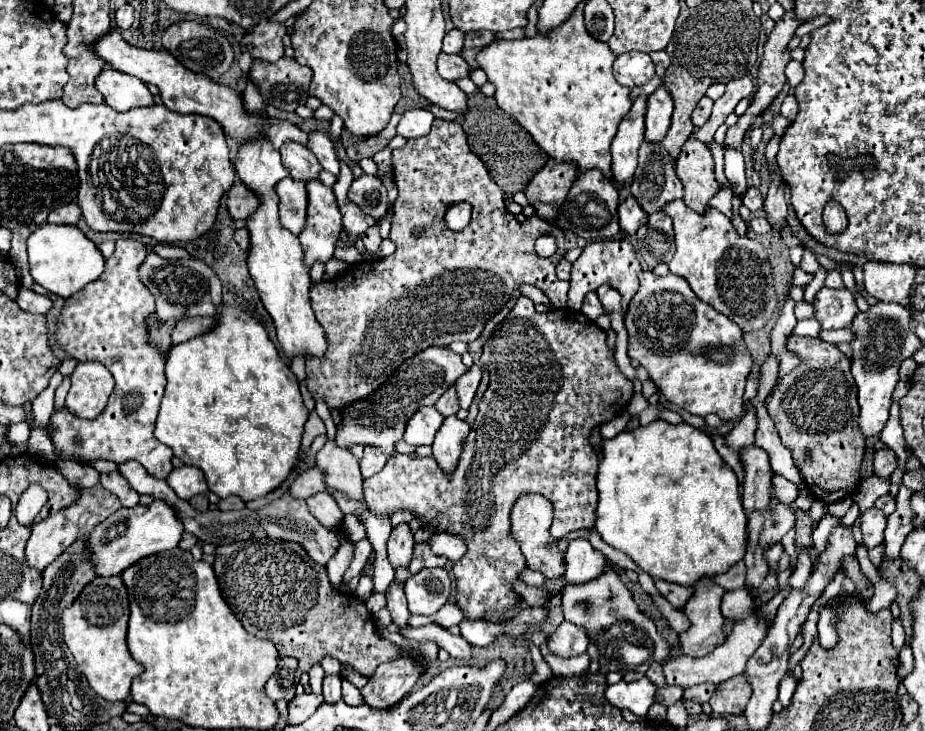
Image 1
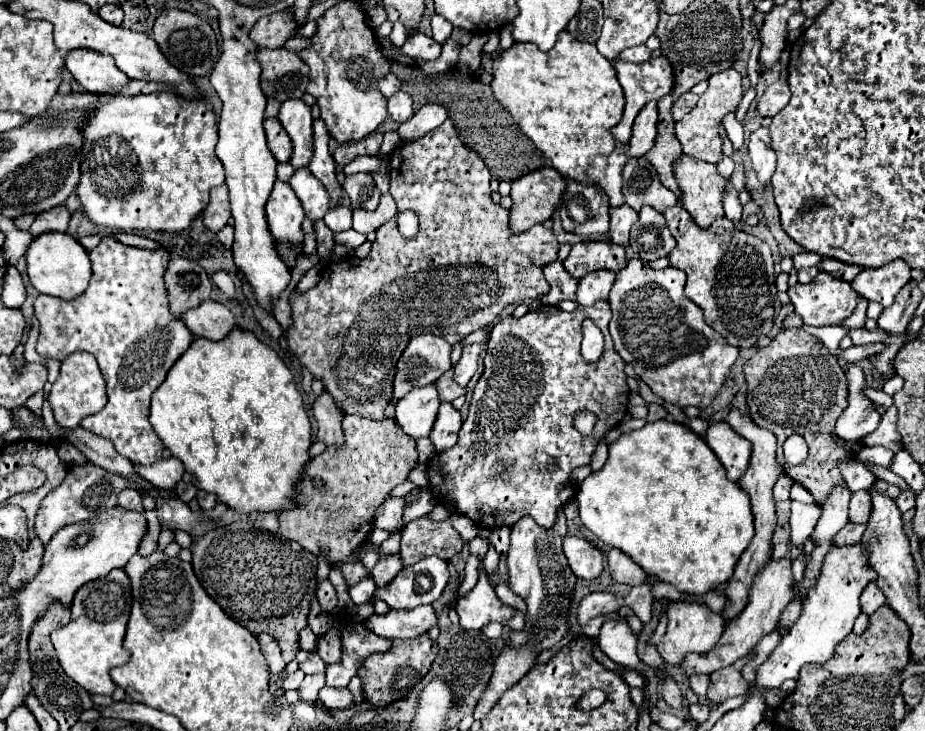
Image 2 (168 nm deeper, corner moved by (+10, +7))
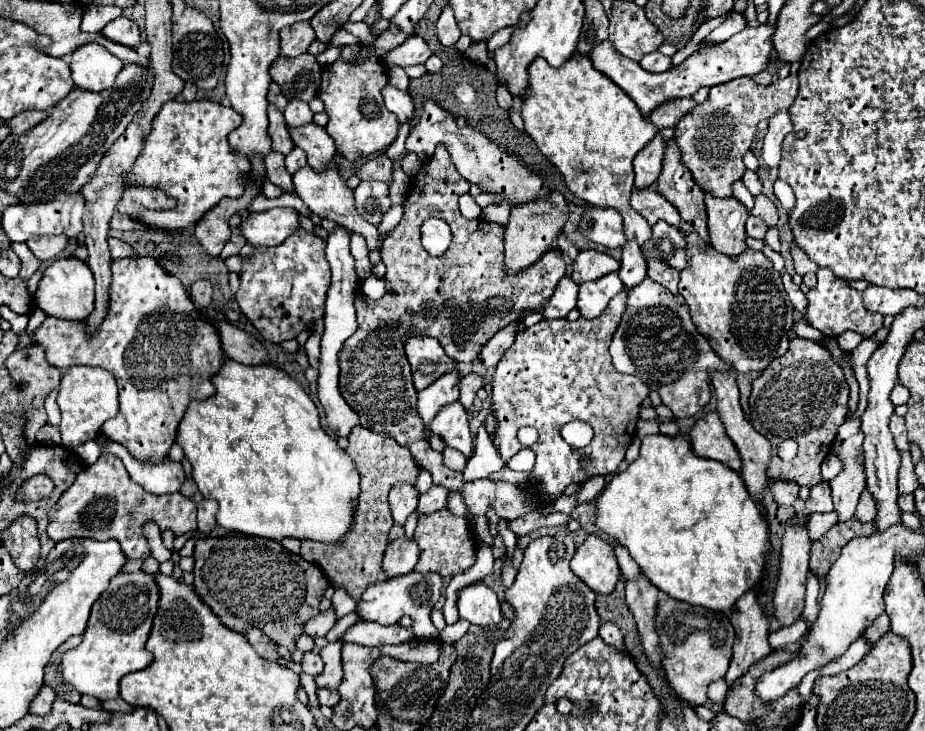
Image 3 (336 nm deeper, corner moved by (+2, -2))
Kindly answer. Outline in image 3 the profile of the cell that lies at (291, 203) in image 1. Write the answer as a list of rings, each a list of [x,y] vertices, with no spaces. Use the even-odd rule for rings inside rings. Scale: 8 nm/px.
[[[275,207],[261,213],[249,213],[249,217],[241,223],[241,235],[255,247],[275,247],[299,227],[299,213],[295,209]]]

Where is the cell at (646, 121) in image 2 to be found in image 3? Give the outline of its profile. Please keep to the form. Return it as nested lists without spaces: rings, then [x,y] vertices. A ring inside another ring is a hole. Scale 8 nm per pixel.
[[[657,133],[635,157],[633,167],[635,167],[635,187],[649,187],[657,181],[661,173],[661,163],[663,163],[663,149],[665,141],[663,135]]]

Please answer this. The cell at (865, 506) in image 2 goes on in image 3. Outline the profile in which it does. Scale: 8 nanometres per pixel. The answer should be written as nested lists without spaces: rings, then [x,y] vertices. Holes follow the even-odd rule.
[[[865,489],[861,493],[861,499],[859,499],[859,505],[857,505],[857,513],[855,513],[855,519],[861,521],[861,523],[871,523],[873,517],[877,515],[877,509],[875,509],[875,501],[871,497],[871,493]]]

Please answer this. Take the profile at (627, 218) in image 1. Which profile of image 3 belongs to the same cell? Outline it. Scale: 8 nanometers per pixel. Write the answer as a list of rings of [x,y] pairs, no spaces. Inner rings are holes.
[[[627,241],[627,245],[623,247],[623,259],[621,259],[621,269],[619,269],[619,277],[621,281],[629,287],[641,283],[645,279],[645,259],[641,257],[641,249],[637,245],[637,241]]]

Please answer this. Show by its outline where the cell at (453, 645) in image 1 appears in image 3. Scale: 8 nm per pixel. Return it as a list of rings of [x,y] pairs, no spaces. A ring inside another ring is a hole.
[[[373,621],[355,623],[341,641],[351,641],[367,647],[383,647],[383,645],[403,645],[415,639],[413,629],[401,625],[381,625]]]

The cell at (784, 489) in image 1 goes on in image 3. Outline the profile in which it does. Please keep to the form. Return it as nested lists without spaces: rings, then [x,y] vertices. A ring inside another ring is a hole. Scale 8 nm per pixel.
[[[773,481],[771,483],[771,493],[773,493],[773,499],[783,505],[783,507],[793,507],[795,499],[797,499],[797,493],[799,493],[799,487],[789,483],[789,481]]]

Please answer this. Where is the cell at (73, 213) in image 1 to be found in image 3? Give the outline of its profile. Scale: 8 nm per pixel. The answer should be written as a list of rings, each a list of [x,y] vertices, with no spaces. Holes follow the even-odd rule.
[[[49,235],[49,237],[33,237],[27,241],[27,247],[33,251],[33,255],[41,261],[47,259],[55,259],[65,247],[67,247],[69,239],[65,239],[63,235]]]

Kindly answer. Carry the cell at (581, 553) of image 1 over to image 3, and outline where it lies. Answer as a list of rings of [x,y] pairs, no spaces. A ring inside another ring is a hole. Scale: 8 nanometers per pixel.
[[[589,535],[583,544],[577,547],[571,559],[571,571],[587,587],[601,595],[613,593],[615,583],[621,575],[613,547],[595,535]]]

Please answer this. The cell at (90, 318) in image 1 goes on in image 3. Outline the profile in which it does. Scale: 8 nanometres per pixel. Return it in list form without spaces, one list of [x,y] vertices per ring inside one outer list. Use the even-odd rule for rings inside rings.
[[[153,257],[137,259],[113,259],[111,261],[111,287],[109,287],[109,309],[101,325],[89,333],[83,321],[65,321],[57,317],[47,317],[37,329],[35,339],[45,347],[45,359],[57,369],[67,369],[71,365],[93,363],[95,367],[107,369],[119,385],[119,413],[101,427],[101,435],[109,441],[121,443],[135,459],[161,463],[167,459],[171,445],[175,443],[177,425],[183,417],[183,409],[193,399],[207,399],[213,395],[211,375],[217,373],[225,361],[219,335],[215,327],[203,319],[203,315],[191,303],[185,287],[177,277],[163,269],[163,265]]]

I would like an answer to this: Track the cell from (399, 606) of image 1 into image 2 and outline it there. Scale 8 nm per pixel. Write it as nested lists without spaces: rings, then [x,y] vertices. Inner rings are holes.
[[[387,554],[387,556],[381,556],[375,564],[375,568],[371,570],[373,574],[373,580],[377,586],[385,586],[393,580],[393,576],[397,576],[397,572],[403,568],[401,564],[401,556],[399,554]]]

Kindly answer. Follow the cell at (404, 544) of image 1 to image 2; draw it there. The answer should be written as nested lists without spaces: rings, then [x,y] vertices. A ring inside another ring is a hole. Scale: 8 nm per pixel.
[[[387,496],[387,498],[383,500],[383,504],[375,510],[375,526],[387,530],[389,534],[397,532],[397,530],[401,528],[403,506],[405,506],[405,500],[403,500],[403,498]]]

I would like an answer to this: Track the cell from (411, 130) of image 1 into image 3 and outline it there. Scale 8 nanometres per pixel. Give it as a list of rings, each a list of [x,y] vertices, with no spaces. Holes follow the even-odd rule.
[[[387,85],[383,89],[383,97],[385,97],[385,107],[397,115],[399,123],[407,123],[413,115],[415,115],[415,107],[413,107],[413,99],[407,91],[399,91],[391,85]]]

